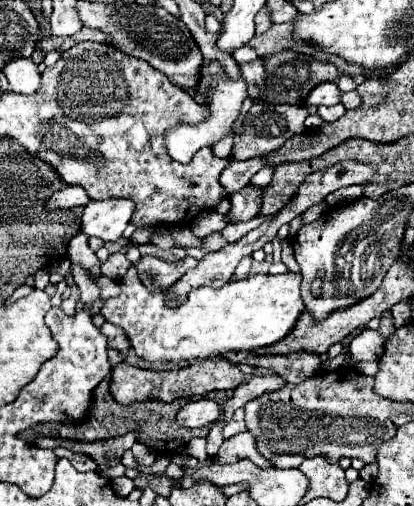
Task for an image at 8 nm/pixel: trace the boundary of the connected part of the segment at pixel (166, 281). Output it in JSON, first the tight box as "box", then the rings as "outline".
{"box":[138,257,198,287],"outline":[[[142,257],[138,261],[138,271],[140,273],[148,273],[152,275],[152,285],[156,287],[170,287],[174,285],[188,269],[196,267],[198,261],[192,259],[192,257],[184,257],[180,261],[174,261],[174,263],[168,263],[168,261],[162,261],[158,257]]]}

